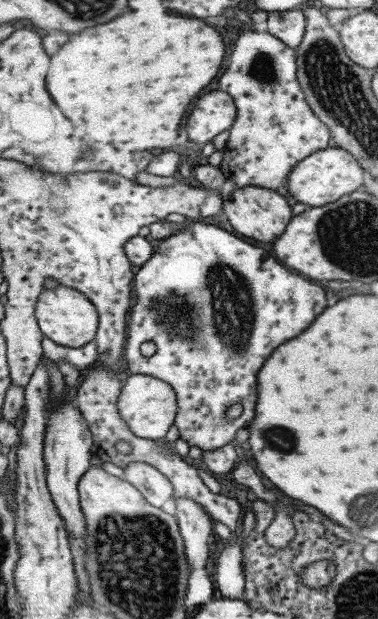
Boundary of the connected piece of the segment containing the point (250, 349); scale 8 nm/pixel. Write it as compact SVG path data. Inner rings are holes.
M194 220L194 223L190 224L188 230L178 231L176 235L162 240L158 244L156 253L150 257L150 261L138 267L136 273L136 303L132 303L133 311L131 312L130 321L128 321L127 349L125 350L128 358L128 369L132 374L156 376L158 379L163 379L165 382L171 383L172 387L175 387L176 396L179 399L179 414L176 417L175 425L178 427L181 439L190 446L192 445L192 447L199 447L203 451L216 451L216 449L222 449L222 447L226 447L233 442L235 447L237 447L239 444L236 442L238 431L242 427L248 428L252 419L256 417L259 385L258 373L260 373L260 369L264 367L264 363L272 357L272 353L280 345L284 345L286 341L290 341L290 339L298 337L300 333L304 333L316 321L316 317L328 309L328 295L326 295L326 291L320 285L314 285L308 277L306 279L300 277L300 273L292 273L290 269L286 269L286 265L282 265L282 262L278 263L276 258L272 257L268 251L250 245L250 243L243 241L240 237L236 237L236 234L234 235L221 229L220 226ZM146 341L152 341L157 346L155 354L150 357L144 357L140 353L140 347ZM232 405L242 405L243 411L242 417L234 418L230 421L226 411Z

